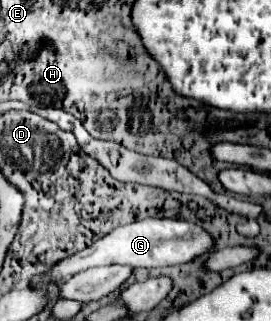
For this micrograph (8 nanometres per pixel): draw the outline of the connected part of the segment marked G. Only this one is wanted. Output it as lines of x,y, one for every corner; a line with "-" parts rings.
143,218
131,224
125,224
121,228
111,230
107,236
91,244
79,254
73,254
65,260
61,260
51,272
43,274
41,278
33,278
39,286
49,284
51,280
67,280
69,276
83,272
93,266
107,266
107,264
127,264
127,266
141,266
141,268
165,268
165,266
177,266
187,264
215,248
213,236
203,230
199,224
177,220
177,218

